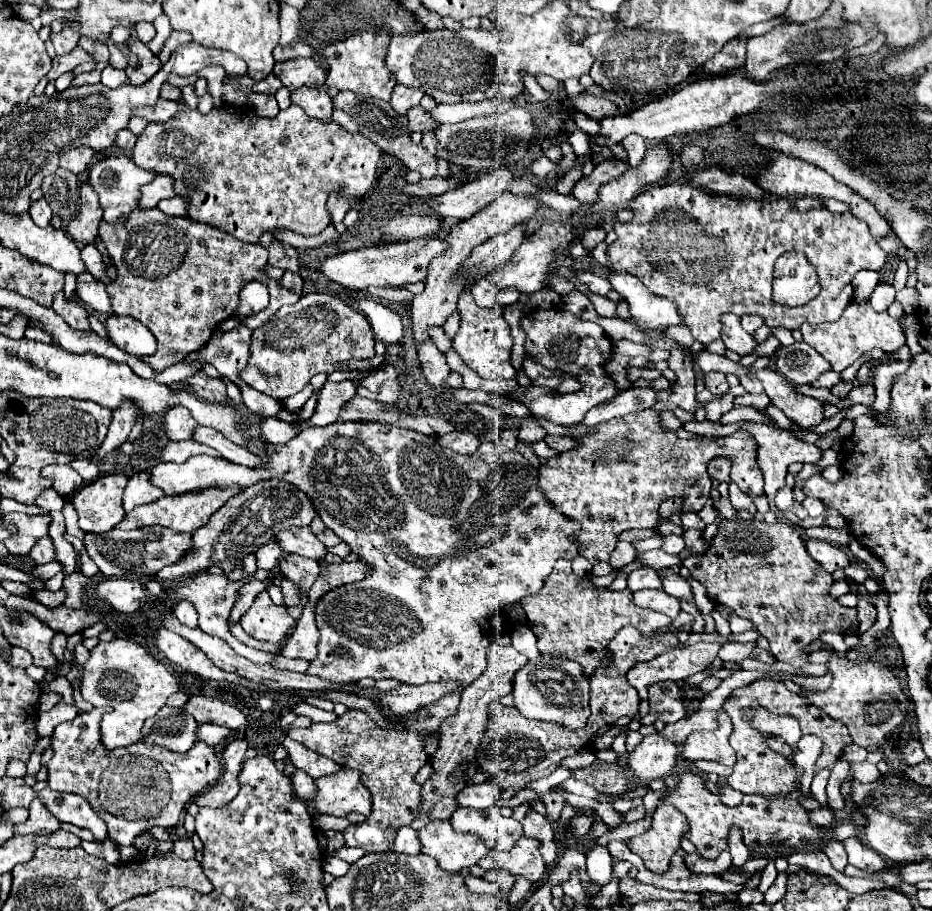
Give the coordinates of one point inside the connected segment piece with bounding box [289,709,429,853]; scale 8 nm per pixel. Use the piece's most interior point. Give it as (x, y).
(388, 759)

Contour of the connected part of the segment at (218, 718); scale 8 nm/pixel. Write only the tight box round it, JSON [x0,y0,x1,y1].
[181,695,247,731]

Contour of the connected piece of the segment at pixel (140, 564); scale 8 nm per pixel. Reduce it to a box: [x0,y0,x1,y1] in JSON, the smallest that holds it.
[89,525,191,579]

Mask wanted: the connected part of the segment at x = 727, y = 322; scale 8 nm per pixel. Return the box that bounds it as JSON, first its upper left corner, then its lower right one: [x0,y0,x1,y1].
[721,315,757,355]

